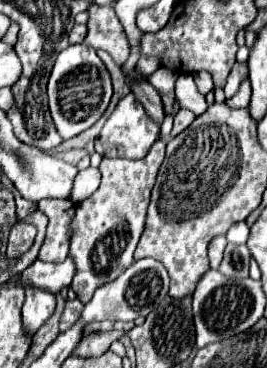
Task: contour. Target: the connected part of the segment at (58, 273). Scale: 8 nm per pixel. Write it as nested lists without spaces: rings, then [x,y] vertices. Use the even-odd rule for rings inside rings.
[[[66,257],[66,261],[62,263],[44,263],[38,259],[32,267],[28,267],[28,271],[22,273],[22,283],[36,283],[36,287],[60,293],[64,287],[70,287],[74,275],[76,265],[72,257]]]

